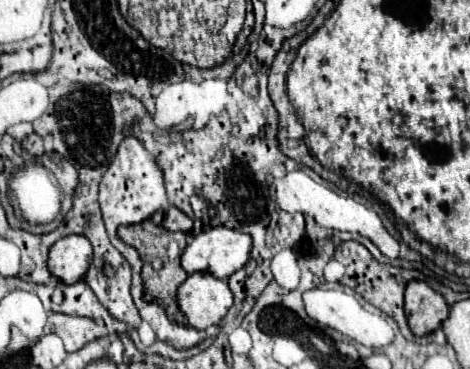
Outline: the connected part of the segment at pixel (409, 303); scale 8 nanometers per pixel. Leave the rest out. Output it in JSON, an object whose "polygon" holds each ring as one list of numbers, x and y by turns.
{"polygon":[[410,280,404,292,404,308,410,330,414,336,426,336,434,332,440,322,448,316,448,304,422,280]]}

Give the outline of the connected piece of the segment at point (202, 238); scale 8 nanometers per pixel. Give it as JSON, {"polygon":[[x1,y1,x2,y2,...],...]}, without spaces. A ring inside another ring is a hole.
{"polygon":[[214,226,190,240,182,254,182,268,192,274,192,272,210,272,218,278,228,278,236,270,240,270,248,260,250,260,250,250,252,250,252,238,244,232,226,228,226,226]]}

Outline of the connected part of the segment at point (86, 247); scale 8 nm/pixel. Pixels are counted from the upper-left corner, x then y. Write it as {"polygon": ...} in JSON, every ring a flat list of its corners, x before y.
{"polygon":[[70,234,58,240,48,254,50,272,66,284,74,284,84,278,88,266,92,262,92,244,86,236]]}

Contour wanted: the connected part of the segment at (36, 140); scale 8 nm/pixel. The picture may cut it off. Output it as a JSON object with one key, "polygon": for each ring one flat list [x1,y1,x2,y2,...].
{"polygon":[[30,134,28,138,24,138,24,140,22,140,22,146,24,146,24,150,26,150,30,156,40,156,40,154,44,152,44,148,42,148,42,138,40,138,38,134]]}

